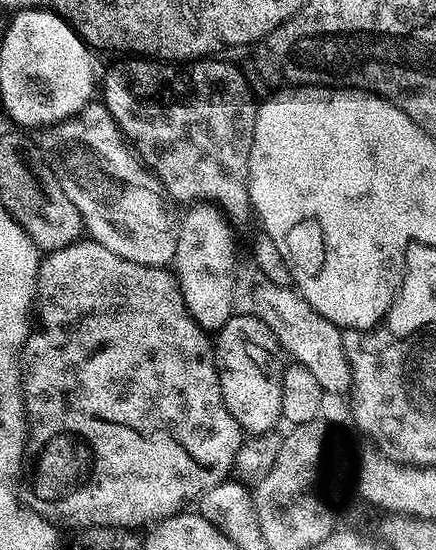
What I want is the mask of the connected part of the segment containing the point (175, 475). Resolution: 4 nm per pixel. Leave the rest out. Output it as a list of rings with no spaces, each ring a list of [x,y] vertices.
[[[78,240],[58,250],[50,250],[42,257],[41,265],[37,268],[36,304],[36,328],[30,329],[19,355],[21,392],[25,401],[27,418],[61,418],[57,426],[73,426],[73,430],[85,430],[85,434],[93,438],[93,446],[97,446],[97,474],[93,474],[93,486],[85,486],[85,490],[77,494],[77,498],[69,498],[69,502],[65,502],[63,520],[60,523],[62,527],[145,528],[188,507],[185,505],[189,501],[190,505],[200,498],[203,492],[215,488],[230,477],[235,452],[239,452],[243,441],[243,431],[235,420],[235,416],[227,412],[227,404],[223,404],[223,392],[217,375],[217,360],[213,356],[214,343],[205,327],[200,326],[197,320],[189,315],[189,304],[183,300],[180,281],[172,269],[137,264],[135,260],[127,260],[111,252],[111,248],[103,248],[103,244],[92,240]]]

